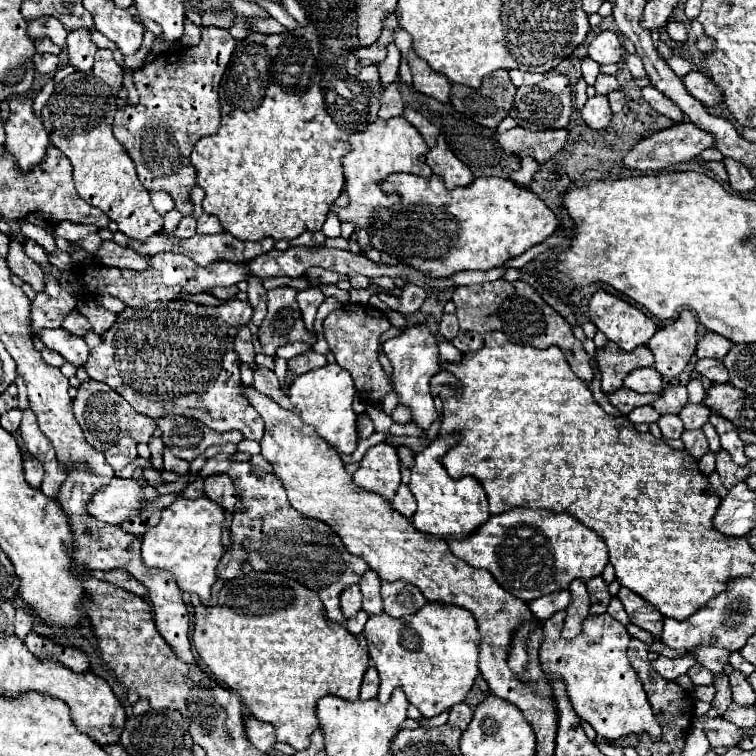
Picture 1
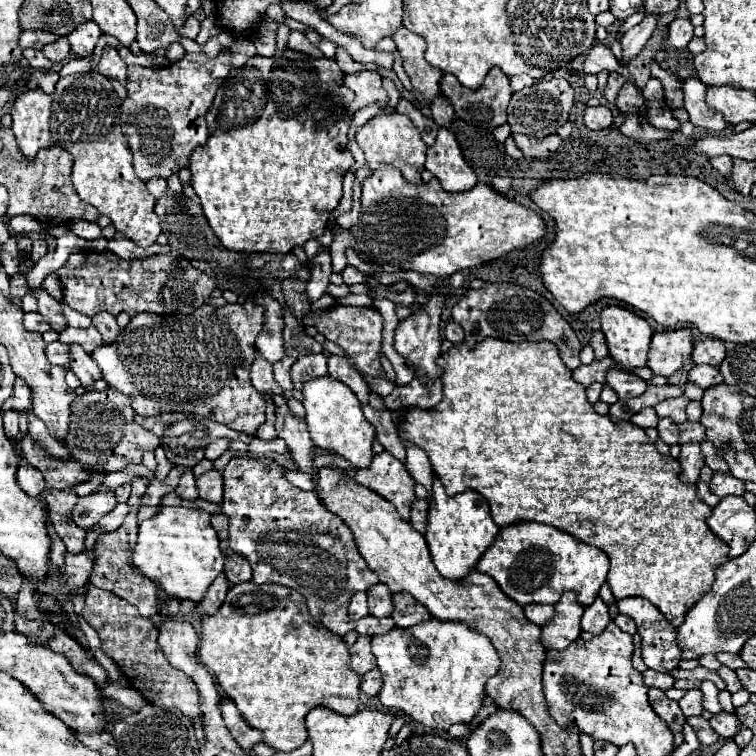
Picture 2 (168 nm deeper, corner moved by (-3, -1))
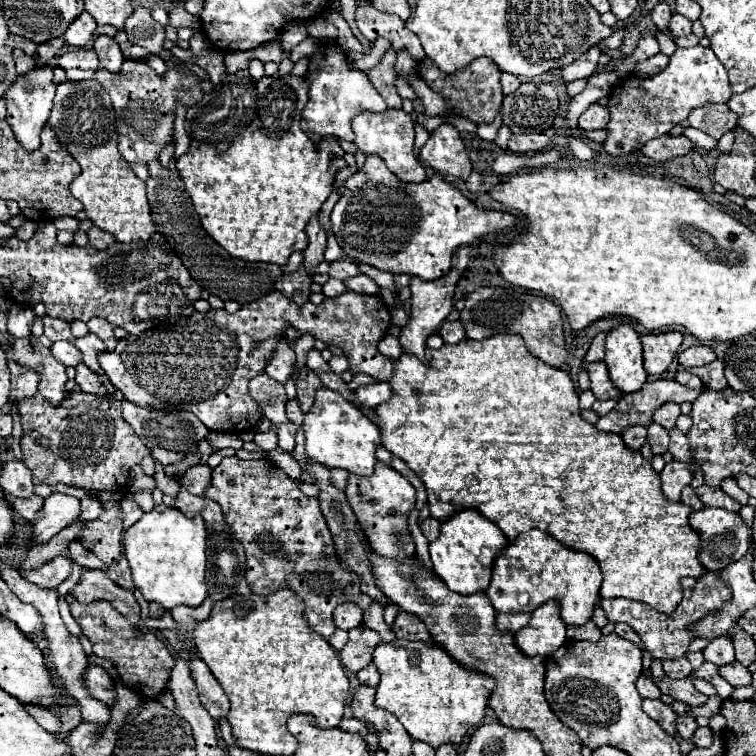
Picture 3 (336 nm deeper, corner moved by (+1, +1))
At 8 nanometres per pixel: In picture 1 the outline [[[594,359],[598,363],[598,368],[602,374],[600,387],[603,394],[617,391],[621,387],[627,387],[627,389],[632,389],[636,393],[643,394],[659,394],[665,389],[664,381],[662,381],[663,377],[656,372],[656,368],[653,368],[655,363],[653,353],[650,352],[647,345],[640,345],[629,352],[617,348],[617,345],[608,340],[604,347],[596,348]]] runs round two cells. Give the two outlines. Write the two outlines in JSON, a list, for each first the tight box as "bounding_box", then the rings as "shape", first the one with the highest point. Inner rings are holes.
[{"bounding_box":[594,340,655,394],"shape":[[[609,340],[604,347],[596,348],[594,359],[602,374],[600,387],[603,394],[621,389],[624,379],[633,369],[653,368],[655,363],[653,353],[647,345],[640,345],[629,352],[617,348]]]},{"bounding_box":[624,368,665,394],"shape":[[[656,368],[633,369],[624,379],[624,386],[636,393],[659,394],[665,389],[663,377],[656,372]]]}]

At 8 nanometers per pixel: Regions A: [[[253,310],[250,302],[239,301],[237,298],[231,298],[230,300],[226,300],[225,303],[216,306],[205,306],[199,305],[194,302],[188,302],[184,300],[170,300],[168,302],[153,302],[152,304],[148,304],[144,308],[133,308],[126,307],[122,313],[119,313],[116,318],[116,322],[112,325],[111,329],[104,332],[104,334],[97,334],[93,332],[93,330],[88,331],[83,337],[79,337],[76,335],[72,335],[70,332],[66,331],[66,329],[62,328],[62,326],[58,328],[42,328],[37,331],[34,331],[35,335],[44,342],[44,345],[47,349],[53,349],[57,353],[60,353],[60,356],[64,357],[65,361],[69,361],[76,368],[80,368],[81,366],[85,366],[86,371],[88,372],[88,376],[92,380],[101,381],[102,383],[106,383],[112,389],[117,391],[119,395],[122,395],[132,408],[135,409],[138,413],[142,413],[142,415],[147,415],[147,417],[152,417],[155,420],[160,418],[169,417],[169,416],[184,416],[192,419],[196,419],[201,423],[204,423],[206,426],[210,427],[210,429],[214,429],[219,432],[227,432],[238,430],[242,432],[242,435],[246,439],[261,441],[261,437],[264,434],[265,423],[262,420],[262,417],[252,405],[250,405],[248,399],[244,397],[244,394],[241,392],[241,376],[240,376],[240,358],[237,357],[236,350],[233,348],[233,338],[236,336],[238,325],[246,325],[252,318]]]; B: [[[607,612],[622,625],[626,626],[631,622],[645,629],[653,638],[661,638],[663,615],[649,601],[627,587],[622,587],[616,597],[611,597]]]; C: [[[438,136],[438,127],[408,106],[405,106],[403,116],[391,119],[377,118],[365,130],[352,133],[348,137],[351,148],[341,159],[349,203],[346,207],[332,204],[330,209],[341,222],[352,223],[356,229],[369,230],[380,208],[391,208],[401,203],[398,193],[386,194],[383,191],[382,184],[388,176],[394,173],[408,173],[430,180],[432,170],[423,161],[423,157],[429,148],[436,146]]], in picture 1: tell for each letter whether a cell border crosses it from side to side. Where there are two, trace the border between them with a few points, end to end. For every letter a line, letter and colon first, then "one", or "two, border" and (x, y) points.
A: two, border (83, 337), (88, 347), (85, 365)
B: two, border (617, 595), (627, 617), (631, 621)
C: two, border (402, 116), (417, 130), (429, 147)

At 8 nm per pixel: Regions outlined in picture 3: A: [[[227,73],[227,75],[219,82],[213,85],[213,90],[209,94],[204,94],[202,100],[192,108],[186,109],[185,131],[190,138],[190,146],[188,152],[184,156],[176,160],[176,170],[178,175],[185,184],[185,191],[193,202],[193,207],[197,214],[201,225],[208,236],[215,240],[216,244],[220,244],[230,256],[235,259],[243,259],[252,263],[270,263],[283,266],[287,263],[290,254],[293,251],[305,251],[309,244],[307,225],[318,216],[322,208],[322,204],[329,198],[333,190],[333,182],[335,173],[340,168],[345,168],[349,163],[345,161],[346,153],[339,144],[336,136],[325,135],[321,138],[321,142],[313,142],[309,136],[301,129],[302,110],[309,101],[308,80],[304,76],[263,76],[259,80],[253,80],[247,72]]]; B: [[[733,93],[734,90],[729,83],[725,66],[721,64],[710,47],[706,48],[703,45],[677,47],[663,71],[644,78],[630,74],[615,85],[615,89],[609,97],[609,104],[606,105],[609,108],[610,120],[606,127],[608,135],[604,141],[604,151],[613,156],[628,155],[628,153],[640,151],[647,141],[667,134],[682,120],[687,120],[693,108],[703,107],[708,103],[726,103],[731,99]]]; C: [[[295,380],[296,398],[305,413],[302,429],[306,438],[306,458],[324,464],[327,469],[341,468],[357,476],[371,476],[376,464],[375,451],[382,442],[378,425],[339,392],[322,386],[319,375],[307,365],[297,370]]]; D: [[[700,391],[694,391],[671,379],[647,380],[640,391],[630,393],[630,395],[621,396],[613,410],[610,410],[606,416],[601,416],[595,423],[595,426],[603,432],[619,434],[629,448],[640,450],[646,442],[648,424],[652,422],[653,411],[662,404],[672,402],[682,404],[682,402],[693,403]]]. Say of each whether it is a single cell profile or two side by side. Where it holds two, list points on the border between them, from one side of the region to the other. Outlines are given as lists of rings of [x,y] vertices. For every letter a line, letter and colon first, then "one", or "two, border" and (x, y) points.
A: one
B: one
C: two, border (321, 384), (314, 391), (314, 399), (306, 413)
D: two, border (647, 425), (644, 423), (628, 425), (621, 434)

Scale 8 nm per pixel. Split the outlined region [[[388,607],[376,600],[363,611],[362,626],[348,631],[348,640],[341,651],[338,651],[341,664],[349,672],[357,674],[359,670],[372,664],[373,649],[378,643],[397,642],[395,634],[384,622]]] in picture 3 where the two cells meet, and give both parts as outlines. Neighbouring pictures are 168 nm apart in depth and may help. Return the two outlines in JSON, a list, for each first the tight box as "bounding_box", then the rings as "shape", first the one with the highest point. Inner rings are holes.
[{"bounding_box":[363,600,397,643],"shape":[[[372,600],[371,604],[363,611],[363,623],[365,627],[371,628],[372,631],[380,634],[380,640],[383,643],[397,642],[395,634],[389,628],[389,625],[384,622],[384,614],[388,607],[382,603],[378,603],[376,600]]]},{"bounding_box":[338,625,380,674],"shape":[[[365,625],[358,626],[348,631],[348,640],[341,651],[338,651],[341,664],[349,672],[357,674],[359,670],[372,664],[373,649],[380,640],[380,634],[366,628]]]}]

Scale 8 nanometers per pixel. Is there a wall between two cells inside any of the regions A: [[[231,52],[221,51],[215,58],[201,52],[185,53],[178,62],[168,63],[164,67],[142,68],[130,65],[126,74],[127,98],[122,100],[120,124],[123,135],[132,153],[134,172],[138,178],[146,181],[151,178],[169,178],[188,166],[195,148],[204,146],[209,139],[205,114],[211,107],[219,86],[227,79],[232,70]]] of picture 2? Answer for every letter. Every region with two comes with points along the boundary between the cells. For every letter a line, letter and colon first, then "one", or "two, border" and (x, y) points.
A: one

